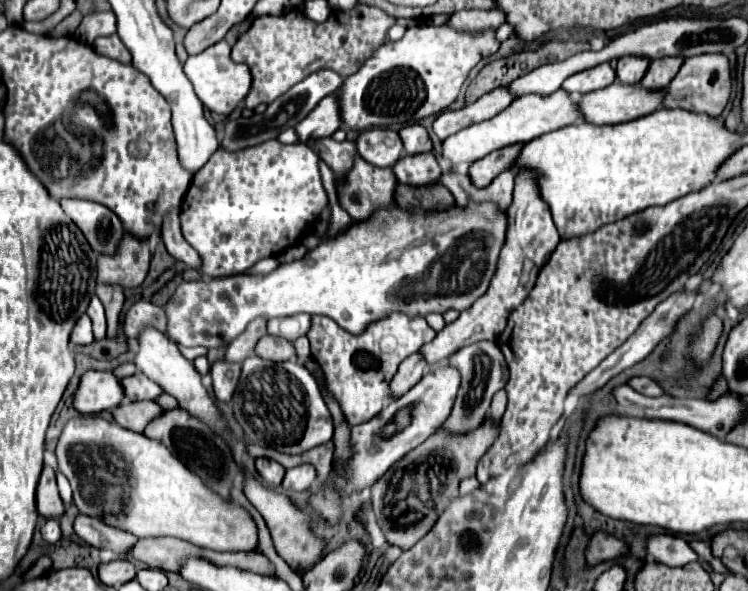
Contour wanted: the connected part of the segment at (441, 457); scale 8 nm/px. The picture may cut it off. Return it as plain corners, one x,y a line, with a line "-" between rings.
488,420
478,430
462,436
438,430
422,446
398,460
372,488
372,508
388,542
404,550
412,548
414,542
434,526
438,514
454,498
458,482
476,474
476,462
490,448
496,436
498,428

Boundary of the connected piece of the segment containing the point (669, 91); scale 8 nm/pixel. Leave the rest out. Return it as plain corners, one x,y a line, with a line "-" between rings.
702,54
686,58
680,66
678,74
666,88
666,96
662,100
662,108
684,108
690,112
704,112
708,116
720,116
730,98
730,66
724,54

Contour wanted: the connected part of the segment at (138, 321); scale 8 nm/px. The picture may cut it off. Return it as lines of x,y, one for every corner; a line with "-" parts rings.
150,302
132,304
132,308
128,310
128,314
124,318
124,334
126,334
128,342
134,342
140,328
144,324
148,324
148,322
150,322
150,326
164,332
166,330
166,314
164,314
164,310
150,304

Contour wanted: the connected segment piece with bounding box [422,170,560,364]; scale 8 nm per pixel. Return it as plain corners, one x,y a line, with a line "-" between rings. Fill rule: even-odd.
520,170
514,186
514,200
508,208
508,230
506,230
506,242
500,250
498,270
494,272
494,278
490,280
486,294
478,298
474,306
460,312
456,322
446,324
444,330
440,330
432,342
422,346
422,354
426,362
428,364
438,364
442,360
446,362
450,354
454,354
466,344
472,344
478,340
496,340
502,328
506,326
508,314
512,312
512,308
520,306
522,300
528,296
542,264
550,258
558,242
560,242
560,234
554,228
550,208
546,206
546,202
542,202
538,194
534,170

